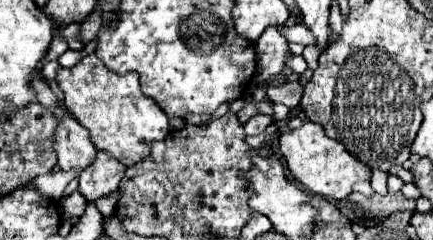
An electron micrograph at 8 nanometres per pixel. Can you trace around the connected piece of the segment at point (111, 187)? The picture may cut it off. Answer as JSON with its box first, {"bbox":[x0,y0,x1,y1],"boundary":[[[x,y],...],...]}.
{"bbox":[78,151,126,201],"boundary":[[[98,151],[96,161],[80,173],[78,191],[88,201],[108,197],[108,195],[116,193],[124,171],[126,171],[126,167],[122,163],[118,163],[118,159],[110,157],[106,151]]]}

